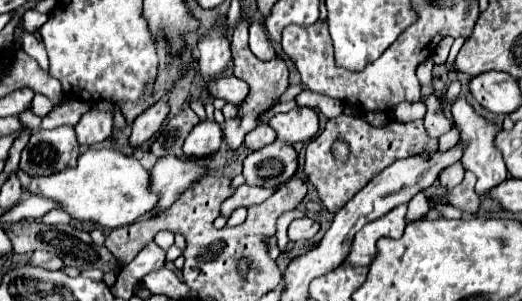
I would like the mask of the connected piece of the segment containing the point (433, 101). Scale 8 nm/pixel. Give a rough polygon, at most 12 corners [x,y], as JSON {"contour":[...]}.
{"contour":[[427,96],[425,128],[439,138],[453,127],[439,110],[439,98]]}

